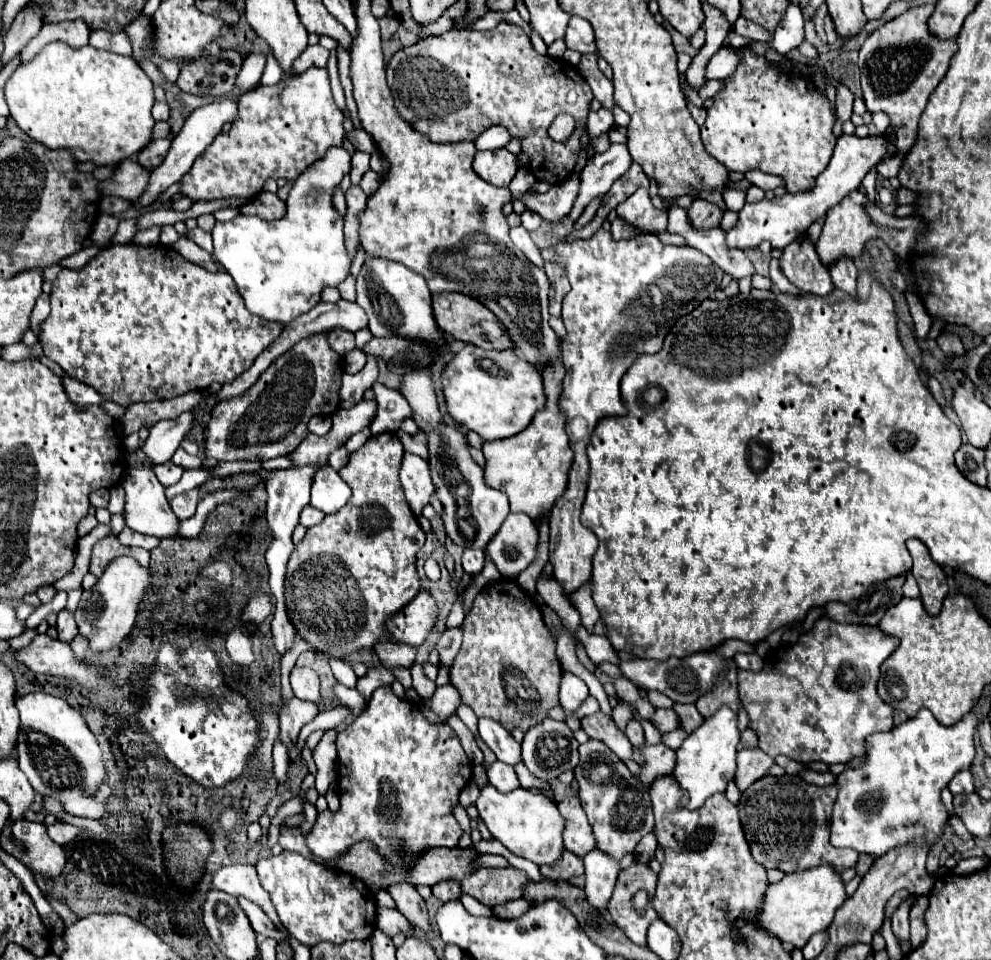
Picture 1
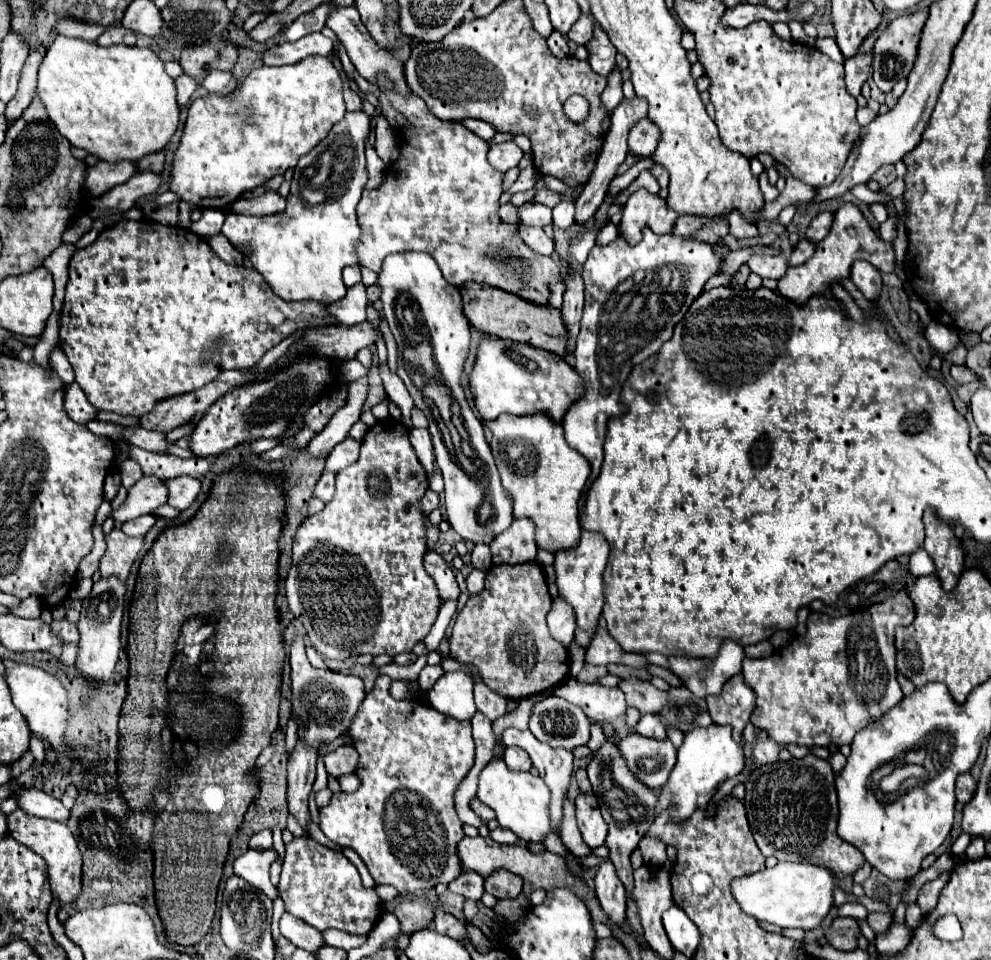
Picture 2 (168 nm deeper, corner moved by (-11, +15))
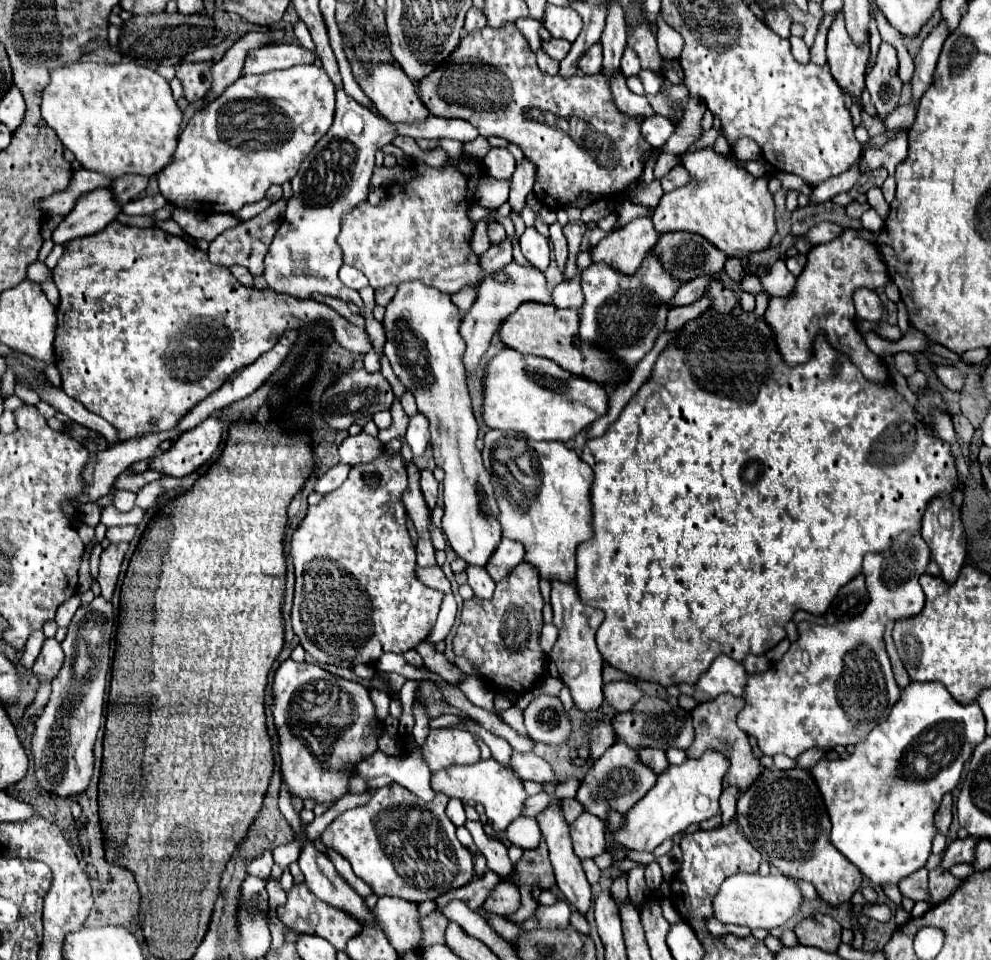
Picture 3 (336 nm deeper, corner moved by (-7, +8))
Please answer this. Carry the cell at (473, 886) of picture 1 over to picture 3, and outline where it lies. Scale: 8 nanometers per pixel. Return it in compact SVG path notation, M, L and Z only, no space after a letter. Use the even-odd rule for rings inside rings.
M500 881L488 895L484 909L498 913L502 917L514 913L520 907L520 893L516 891L516 885L508 883L508 881Z

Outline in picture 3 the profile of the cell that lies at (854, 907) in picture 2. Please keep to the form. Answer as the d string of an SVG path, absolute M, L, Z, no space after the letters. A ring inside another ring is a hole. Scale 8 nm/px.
M876 903L876 905L864 905L862 907L862 915L870 917L870 919L874 917L877 921L888 921L892 917L890 909L886 905L880 905L880 903Z

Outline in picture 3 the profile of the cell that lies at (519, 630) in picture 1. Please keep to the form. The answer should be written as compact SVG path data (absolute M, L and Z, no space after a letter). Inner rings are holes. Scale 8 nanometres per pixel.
M520 563L510 575L496 583L492 599L472 597L464 601L460 627L452 641L456 657L466 657L484 679L506 693L524 693L542 681L546 673L548 657L540 649L544 599L538 581L540 575L536 567Z

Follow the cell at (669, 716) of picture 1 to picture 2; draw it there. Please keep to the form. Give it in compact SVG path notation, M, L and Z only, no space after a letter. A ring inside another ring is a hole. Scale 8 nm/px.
M626 678L618 684L618 688L624 692L627 706L638 708L640 714L658 714L668 702L668 694L654 688L648 680Z

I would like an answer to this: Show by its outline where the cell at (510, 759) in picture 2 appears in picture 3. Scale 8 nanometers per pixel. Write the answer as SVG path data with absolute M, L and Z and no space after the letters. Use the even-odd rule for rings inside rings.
M512 753L510 767L520 775L520 779L532 779L538 783L552 779L552 767L534 753Z

